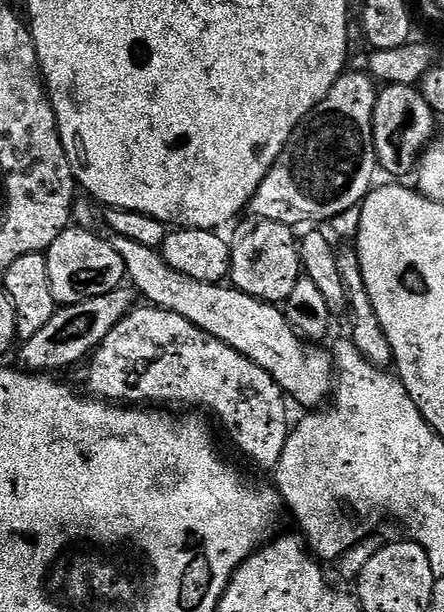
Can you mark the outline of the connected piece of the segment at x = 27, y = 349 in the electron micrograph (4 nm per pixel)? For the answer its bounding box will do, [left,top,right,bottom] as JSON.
[21,288,136,372]

